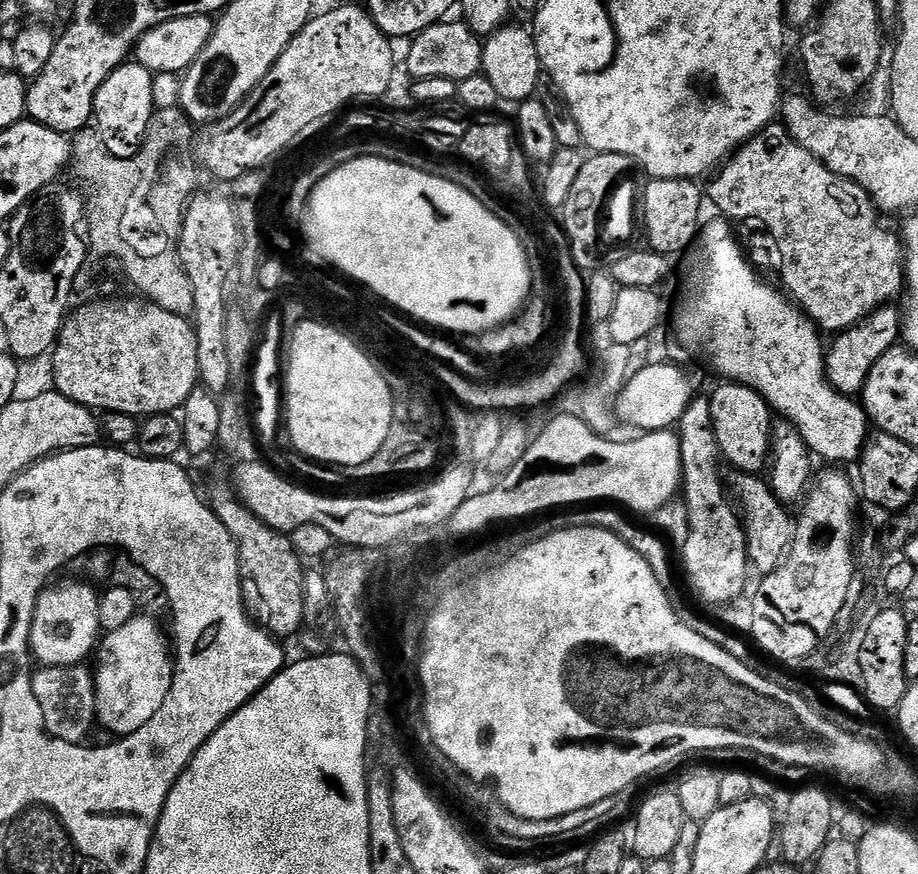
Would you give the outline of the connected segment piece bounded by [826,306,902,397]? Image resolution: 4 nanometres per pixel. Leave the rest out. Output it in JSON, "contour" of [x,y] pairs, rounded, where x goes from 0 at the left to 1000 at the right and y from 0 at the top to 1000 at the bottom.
{"contour":[[[972,350],[956,352],[942,366],[936,366],[929,375],[924,375],[907,388],[911,390],[904,394],[904,402],[900,407],[900,420],[902,435],[913,449],[918,449],[926,454],[940,450],[941,439],[948,426],[952,423],[953,415],[965,405],[965,400],[977,397],[983,384],[983,362],[974,354],[975,351]]]}

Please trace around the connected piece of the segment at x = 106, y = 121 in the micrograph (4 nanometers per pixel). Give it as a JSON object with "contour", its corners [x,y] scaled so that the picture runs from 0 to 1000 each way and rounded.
{"contour":[[[136,71],[123,80],[115,94],[111,94],[102,112],[100,130],[110,162],[114,172],[130,182],[139,182],[150,176],[157,166],[164,133],[171,125],[168,117],[167,86],[167,82],[159,80],[154,73]]]}

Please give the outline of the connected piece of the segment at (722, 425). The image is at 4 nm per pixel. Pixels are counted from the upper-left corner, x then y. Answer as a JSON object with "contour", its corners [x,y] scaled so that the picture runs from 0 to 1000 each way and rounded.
{"contour":[[[801,437],[785,438],[780,450],[775,450],[776,486],[780,493],[780,503],[784,507],[788,525],[793,526],[810,542],[824,542],[828,534],[836,532],[843,513],[842,468],[837,466],[831,453],[810,439]]]}

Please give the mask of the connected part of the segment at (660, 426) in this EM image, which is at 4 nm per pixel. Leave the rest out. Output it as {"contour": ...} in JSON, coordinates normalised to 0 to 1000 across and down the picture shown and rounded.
{"contour":[[[709,414],[702,423],[683,435],[670,459],[670,475],[698,495],[722,494],[740,486],[743,474],[756,455],[754,435],[742,418],[731,414]]]}

